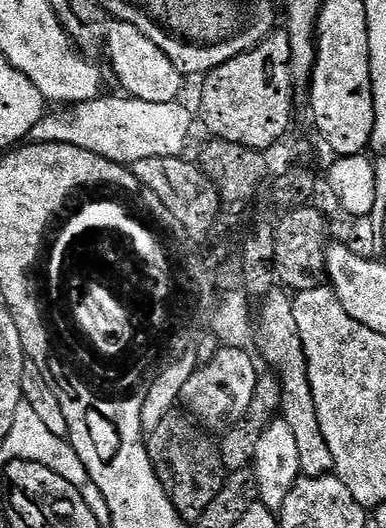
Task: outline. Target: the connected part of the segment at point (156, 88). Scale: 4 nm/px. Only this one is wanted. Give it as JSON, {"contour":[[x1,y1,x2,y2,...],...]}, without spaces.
{"contour":[[114,20,110,24,105,49,113,64,113,73,128,96,143,103,171,103,182,96,183,75,175,63,171,63,171,59,167,59,167,55,163,55,163,51,159,51,159,47,155,47,155,43,151,43,151,39,147,39,147,35,143,35,143,31,139,31,139,27,130,21]]}

